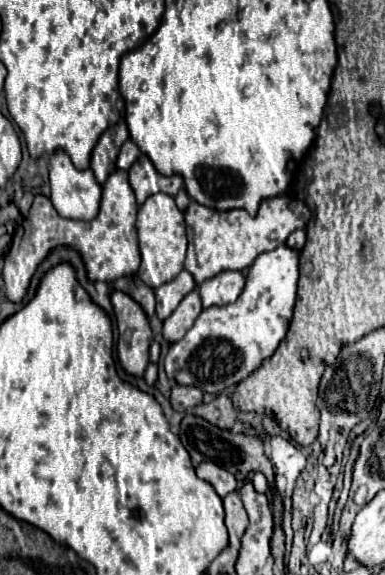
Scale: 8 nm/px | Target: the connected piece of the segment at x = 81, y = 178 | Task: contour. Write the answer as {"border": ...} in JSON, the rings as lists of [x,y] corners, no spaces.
{"border":[[[57,149],[49,155],[49,183],[51,183],[51,201],[57,213],[65,219],[75,221],[91,221],[99,213],[99,201],[101,201],[101,185],[97,183],[91,169],[77,169],[71,161],[71,157]]]}

